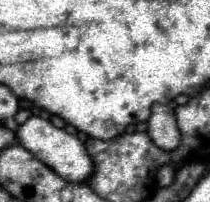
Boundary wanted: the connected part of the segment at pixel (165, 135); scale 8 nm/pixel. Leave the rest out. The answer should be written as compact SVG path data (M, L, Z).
M154 104L148 118L148 136L162 150L174 150L180 144L180 130L176 126L174 110L164 104Z

